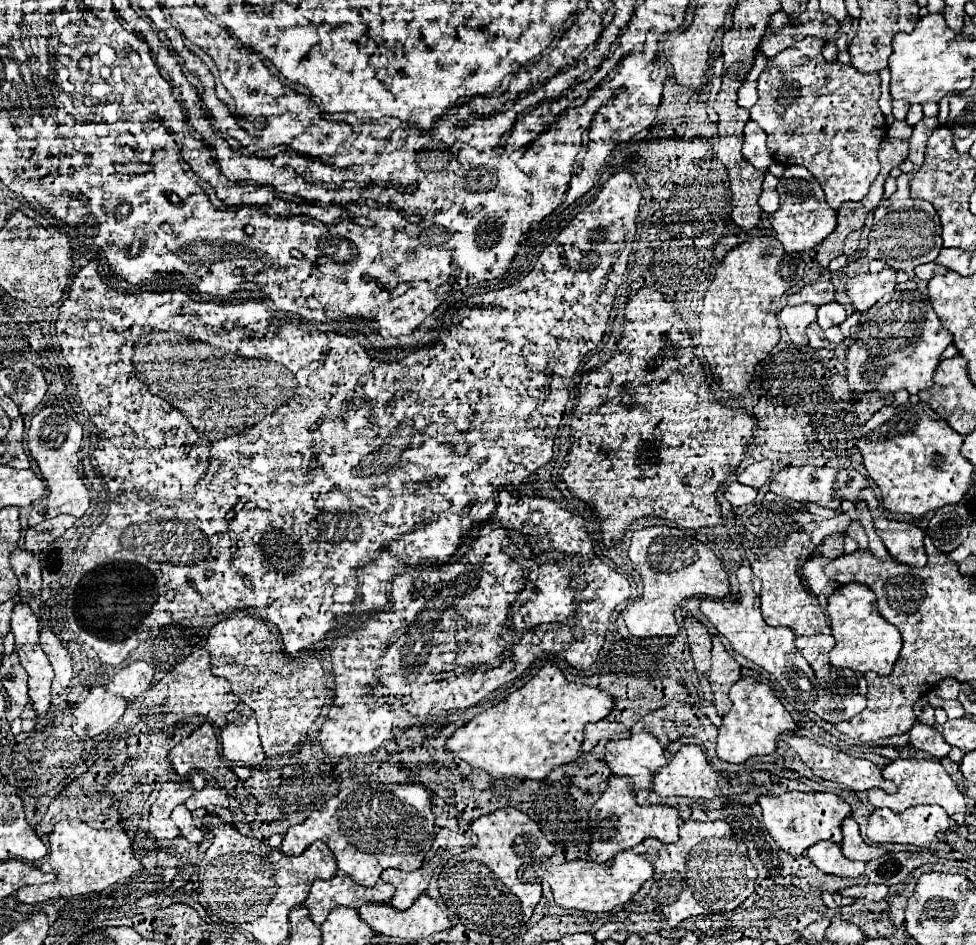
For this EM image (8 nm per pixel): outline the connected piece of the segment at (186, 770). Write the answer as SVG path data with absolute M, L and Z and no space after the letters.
M203 724L189 738L179 742L171 750L169 758L179 776L187 776L195 770L203 770L203 772L211 774L219 786L227 792L228 798L231 798L233 790L237 790L237 786L241 788L239 782L242 781L235 776L233 770L229 770L229 767L225 766L217 746L219 746L219 742L217 742L213 726Z

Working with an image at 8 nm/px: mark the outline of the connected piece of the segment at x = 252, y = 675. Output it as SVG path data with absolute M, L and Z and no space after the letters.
M229 616L217 622L205 642L205 648L211 654L211 670L215 676L227 678L233 686L233 692L247 704L257 718L259 736L265 756L279 756L291 752L297 744L301 744L313 726L313 722L321 716L321 710L327 700L327 674L319 662L319 656L311 650L297 652L297 656L289 656L285 652L283 638L279 628L263 622L259 616Z

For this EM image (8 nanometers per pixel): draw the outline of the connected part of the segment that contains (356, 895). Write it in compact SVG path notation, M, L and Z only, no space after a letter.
M335 876L331 880L315 880L305 906L311 912L311 920L315 924L323 924L335 906L361 908L369 902L391 904L393 894L395 888L387 882L377 882L373 888L365 888L355 884L349 876Z

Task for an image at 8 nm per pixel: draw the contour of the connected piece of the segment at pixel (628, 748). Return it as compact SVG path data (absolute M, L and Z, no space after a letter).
M641 732L627 740L607 742L605 762L613 774L631 776L635 790L651 790L653 774L667 764L667 758L657 738Z

